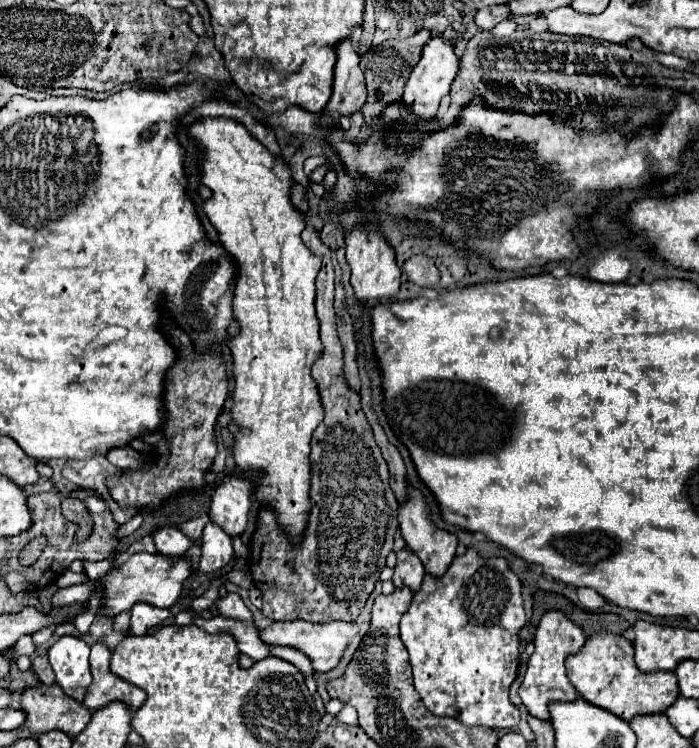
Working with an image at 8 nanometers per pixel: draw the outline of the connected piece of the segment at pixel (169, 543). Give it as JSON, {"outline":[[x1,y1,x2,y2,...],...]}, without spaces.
{"outline":[[162,528,154,532,154,542,160,554,172,556,172,558,182,558,192,546,192,540,186,538,180,530,176,528]]}

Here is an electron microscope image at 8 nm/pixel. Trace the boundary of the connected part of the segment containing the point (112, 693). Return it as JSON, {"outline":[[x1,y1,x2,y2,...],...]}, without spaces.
{"outline":[[104,644,92,646,90,670,92,670,94,682,88,688,88,694,84,698,84,706,90,712,96,712,110,702,124,702,130,710,138,710,146,700,144,690,124,682,122,678,116,678,108,666,110,656,112,654,110,654,108,646,104,646]]}

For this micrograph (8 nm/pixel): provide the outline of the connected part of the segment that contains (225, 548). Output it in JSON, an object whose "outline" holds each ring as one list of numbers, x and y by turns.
{"outline":[[208,522,202,538,202,558,200,558,200,574,210,574,228,566,234,558,232,540,228,534,222,534,214,522]]}

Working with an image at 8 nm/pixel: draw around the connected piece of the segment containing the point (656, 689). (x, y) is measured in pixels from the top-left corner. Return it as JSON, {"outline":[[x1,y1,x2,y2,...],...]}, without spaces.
{"outline":[[598,634,586,640,584,650,568,658,568,678,580,696,614,716,626,720,628,724,640,714,664,714,678,698,678,678,674,672,652,672,640,674,634,664,634,648,624,636]]}

